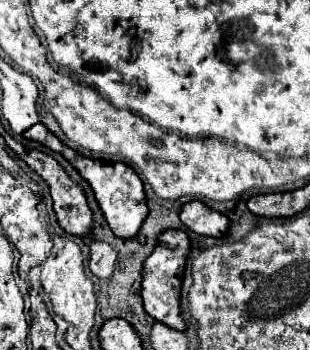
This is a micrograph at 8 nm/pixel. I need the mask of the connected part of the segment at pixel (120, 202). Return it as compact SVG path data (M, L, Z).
M36 123L32 125L26 133L24 133L26 139L32 139L32 141L38 141L42 145L46 145L48 149L56 151L56 153L62 153L76 169L78 173L90 183L94 195L96 195L96 201L112 229L112 233L116 233L116 237L124 237L124 239L130 239L132 235L136 235L136 231L140 231L140 223L144 223L146 215L148 215L148 207L146 207L146 195L144 195L144 189L142 189L142 181L140 177L132 171L132 167L128 167L126 163L106 163L106 161L100 161L100 159L92 159L92 157L84 157L80 153L76 153L74 149L66 147L54 133L50 133L42 123Z

